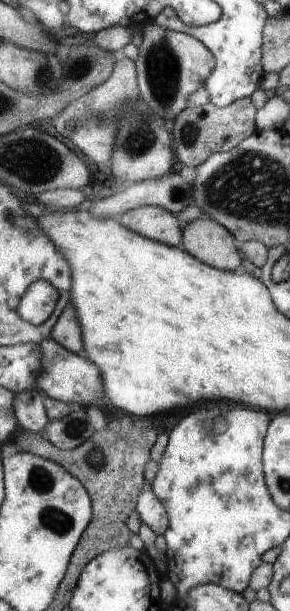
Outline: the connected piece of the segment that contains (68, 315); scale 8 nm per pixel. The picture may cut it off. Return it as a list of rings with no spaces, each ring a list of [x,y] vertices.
[[[71,301],[61,310],[59,317],[50,331],[50,338],[55,343],[74,354],[83,355],[83,344],[76,313]]]

